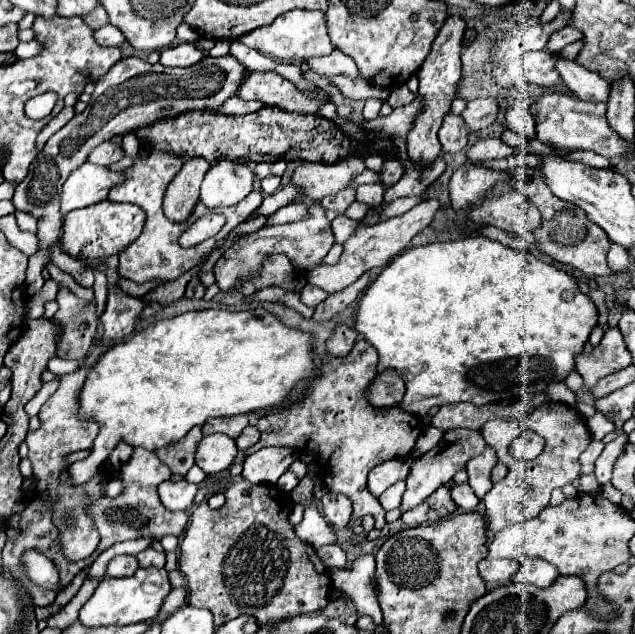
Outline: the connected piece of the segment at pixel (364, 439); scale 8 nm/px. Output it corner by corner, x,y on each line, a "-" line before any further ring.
357,341
345,357
323,357
321,375
309,381
301,397
291,405
267,413
257,421
261,439
249,447
245,455
253,455
263,447
293,447
295,451
315,449
319,459
319,475
329,491
343,493
353,501
353,515
375,517
375,529
383,529
385,511
375,495
367,489
367,475
373,467
389,459
407,457
417,437
423,433
423,423
417,415
405,413
397,407
385,413
373,413
373,405
365,397
366,389
377,375
377,351
365,341

